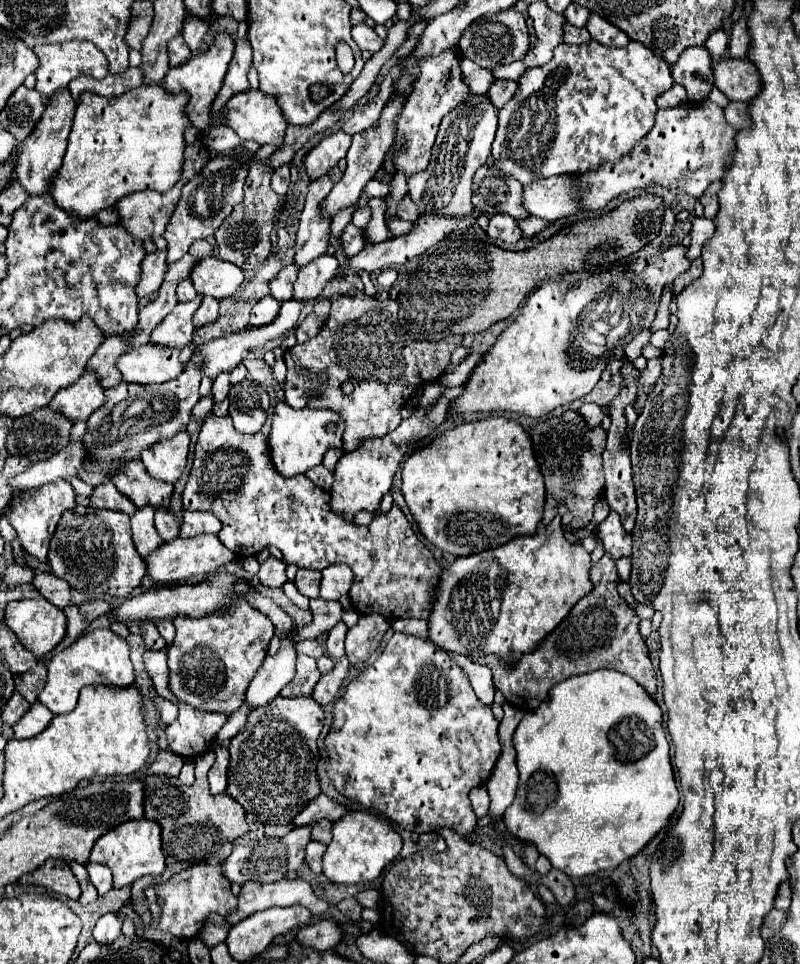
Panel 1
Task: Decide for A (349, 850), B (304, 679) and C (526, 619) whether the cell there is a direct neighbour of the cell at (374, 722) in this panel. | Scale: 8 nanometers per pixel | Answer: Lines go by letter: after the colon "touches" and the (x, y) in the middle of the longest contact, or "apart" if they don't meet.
A: touches (379, 815)
B: apart
C: touches (437, 645)

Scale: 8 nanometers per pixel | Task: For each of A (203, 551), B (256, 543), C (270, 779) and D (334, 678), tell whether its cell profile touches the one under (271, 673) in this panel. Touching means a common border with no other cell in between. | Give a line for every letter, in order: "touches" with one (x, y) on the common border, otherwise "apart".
A: apart
B: apart
C: touches (266, 704)
D: apart

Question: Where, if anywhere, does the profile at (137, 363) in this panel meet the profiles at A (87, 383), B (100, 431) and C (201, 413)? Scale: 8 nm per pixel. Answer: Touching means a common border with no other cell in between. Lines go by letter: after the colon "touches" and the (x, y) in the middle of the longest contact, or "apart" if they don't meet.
A: apart
B: touches (156, 383)
C: apart

